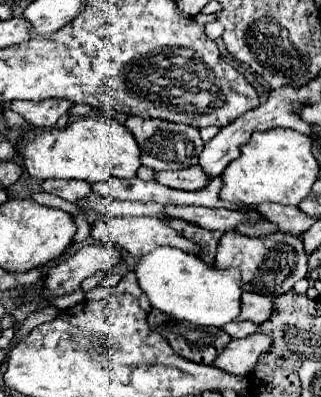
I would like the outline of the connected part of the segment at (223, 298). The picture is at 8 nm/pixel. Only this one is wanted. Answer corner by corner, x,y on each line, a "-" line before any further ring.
160,247
142,257
136,265
136,275
142,291
148,295
152,307
194,325
224,327
226,323
238,319
240,299
242,299
242,271
216,269
206,265
200,257
174,247

